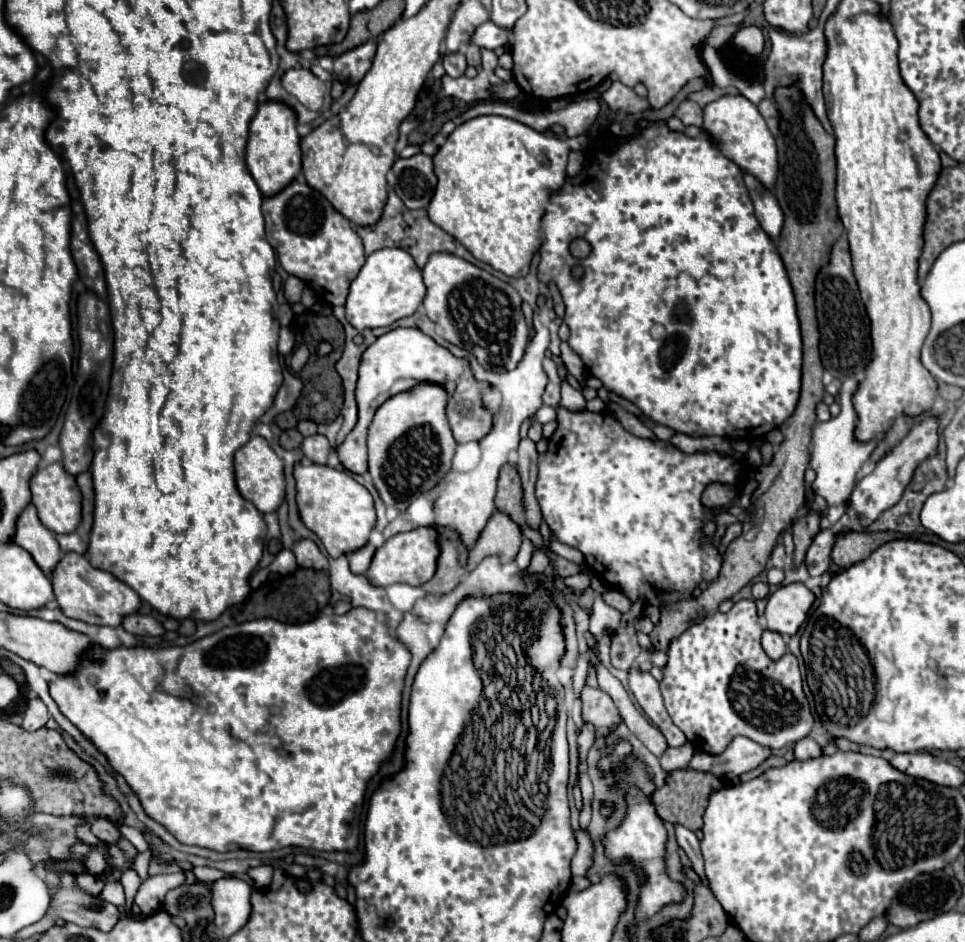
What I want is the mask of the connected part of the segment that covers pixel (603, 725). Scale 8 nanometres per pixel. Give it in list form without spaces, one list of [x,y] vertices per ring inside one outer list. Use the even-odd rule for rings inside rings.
[[[585,684],[581,690],[581,704],[583,722],[595,726],[595,738],[607,738],[613,730],[617,730],[621,716],[613,700],[605,692]]]

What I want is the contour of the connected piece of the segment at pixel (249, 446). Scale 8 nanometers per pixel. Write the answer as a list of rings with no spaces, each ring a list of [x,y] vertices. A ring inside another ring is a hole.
[[[253,436],[245,446],[241,446],[235,452],[235,478],[237,478],[237,488],[241,496],[249,502],[255,504],[255,508],[265,514],[265,512],[275,512],[283,498],[285,498],[285,478],[283,478],[283,462],[281,458],[271,450],[269,442],[261,436]]]

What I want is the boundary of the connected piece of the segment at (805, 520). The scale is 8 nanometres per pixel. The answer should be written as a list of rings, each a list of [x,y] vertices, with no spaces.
[[[811,512],[811,514],[801,514],[793,520],[793,542],[795,542],[795,552],[793,552],[793,564],[795,568],[799,568],[799,564],[803,564],[805,560],[805,552],[811,546],[813,538],[819,534],[819,514]]]

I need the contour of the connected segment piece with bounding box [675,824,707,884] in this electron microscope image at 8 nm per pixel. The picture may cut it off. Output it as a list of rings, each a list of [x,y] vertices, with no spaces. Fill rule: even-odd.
[[[675,824],[675,836],[677,836],[677,844],[689,856],[689,860],[693,864],[693,870],[699,874],[703,884],[707,884],[707,880],[703,876],[703,856],[701,856],[701,850],[699,850],[699,838],[695,836],[695,832],[691,832],[689,828],[685,828],[681,824]]]

